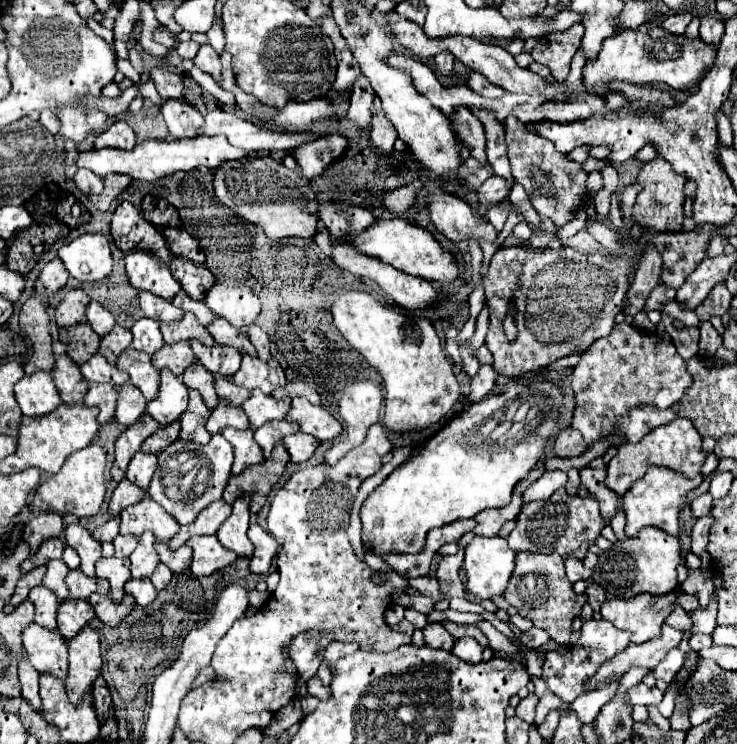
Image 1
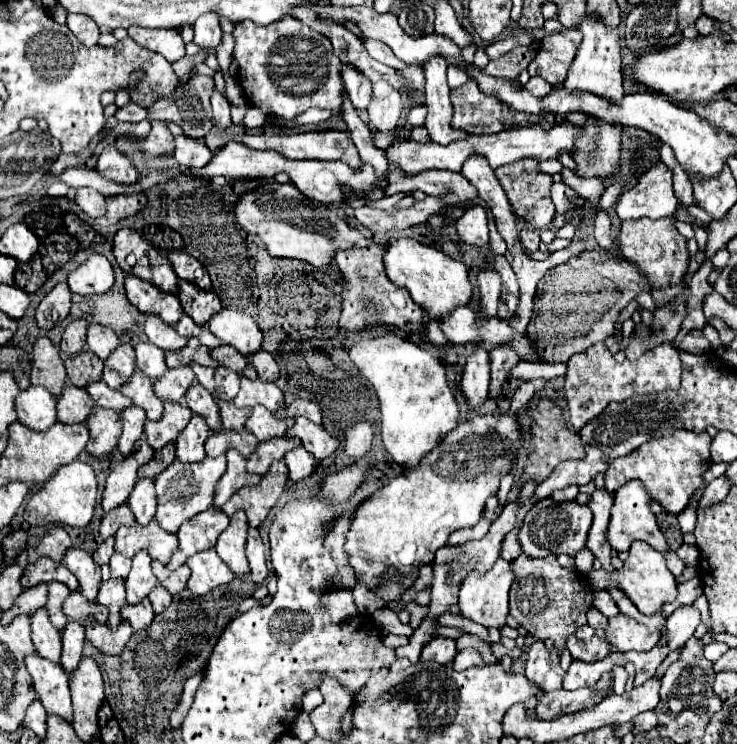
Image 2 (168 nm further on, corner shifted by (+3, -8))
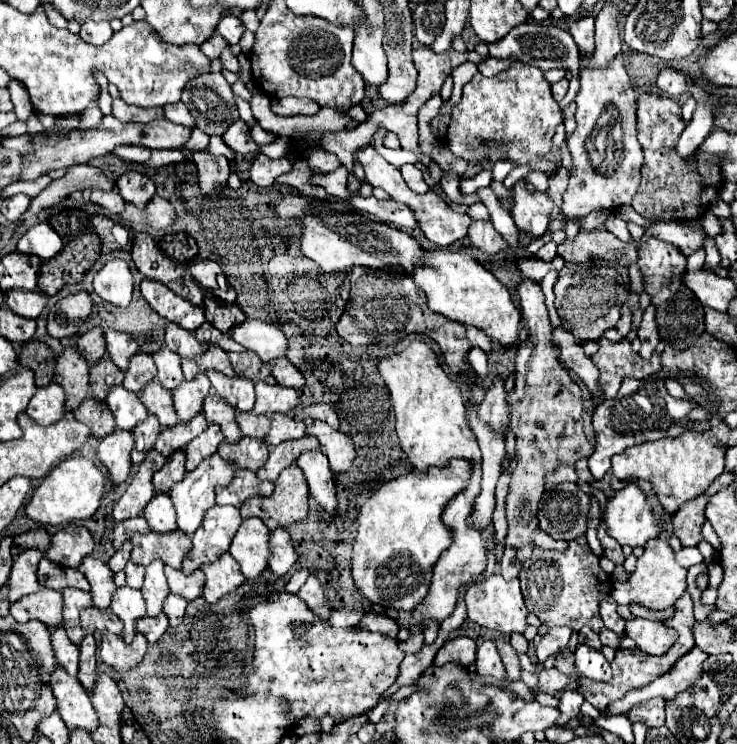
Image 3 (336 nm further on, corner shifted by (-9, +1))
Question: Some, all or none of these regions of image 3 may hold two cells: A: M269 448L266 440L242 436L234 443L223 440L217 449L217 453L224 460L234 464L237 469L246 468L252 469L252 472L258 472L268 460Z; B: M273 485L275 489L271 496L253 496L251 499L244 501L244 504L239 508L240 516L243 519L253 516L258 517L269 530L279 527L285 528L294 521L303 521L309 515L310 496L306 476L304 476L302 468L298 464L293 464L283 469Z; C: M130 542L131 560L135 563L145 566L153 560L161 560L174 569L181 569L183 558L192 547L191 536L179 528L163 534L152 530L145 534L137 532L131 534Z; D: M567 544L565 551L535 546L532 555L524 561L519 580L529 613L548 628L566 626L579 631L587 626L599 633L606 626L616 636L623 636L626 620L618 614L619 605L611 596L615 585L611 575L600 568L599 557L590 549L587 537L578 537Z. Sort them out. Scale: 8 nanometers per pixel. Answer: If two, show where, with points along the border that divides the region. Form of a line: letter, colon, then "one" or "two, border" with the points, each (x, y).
A: one
B: one
C: one
D: two, border (610, 596), (606, 596), (598, 606), (598, 612), (604, 625)

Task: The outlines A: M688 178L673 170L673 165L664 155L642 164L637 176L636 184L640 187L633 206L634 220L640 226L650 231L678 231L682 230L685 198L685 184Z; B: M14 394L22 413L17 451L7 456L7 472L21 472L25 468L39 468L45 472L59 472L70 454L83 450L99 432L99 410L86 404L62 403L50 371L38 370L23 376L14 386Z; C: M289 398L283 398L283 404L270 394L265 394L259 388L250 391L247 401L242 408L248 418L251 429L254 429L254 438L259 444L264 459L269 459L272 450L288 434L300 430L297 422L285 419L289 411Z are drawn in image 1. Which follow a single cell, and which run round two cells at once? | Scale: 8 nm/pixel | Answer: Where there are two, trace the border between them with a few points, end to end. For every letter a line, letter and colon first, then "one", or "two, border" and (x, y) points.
A: one
B: two, border (62, 403), (44, 415), (22, 416)
C: two, border (284, 419), (265, 421), (254, 429)

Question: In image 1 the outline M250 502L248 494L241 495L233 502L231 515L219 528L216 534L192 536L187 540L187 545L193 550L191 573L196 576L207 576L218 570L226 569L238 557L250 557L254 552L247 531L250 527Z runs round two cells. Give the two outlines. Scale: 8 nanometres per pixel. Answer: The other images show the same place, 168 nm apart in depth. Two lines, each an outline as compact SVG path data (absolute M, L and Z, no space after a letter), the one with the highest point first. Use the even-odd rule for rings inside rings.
M248 494L239 496L233 502L231 515L216 532L219 542L233 550L238 557L249 558L254 552L254 546L247 534L250 527L250 502Z
M216 534L192 536L187 545L193 550L191 573L207 576L218 570L226 569L238 556L223 546Z

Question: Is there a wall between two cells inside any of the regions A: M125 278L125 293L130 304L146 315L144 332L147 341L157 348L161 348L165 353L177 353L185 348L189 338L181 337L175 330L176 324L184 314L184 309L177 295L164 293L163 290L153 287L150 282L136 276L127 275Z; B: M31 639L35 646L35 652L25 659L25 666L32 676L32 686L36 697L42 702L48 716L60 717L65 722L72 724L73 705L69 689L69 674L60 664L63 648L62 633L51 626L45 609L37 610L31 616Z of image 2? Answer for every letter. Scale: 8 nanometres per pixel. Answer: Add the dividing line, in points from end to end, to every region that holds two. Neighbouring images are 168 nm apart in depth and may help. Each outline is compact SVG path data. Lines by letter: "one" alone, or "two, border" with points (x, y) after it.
A: two, border (146, 315), (154, 313), (166, 324), (174, 327)
B: two, border (35, 652), (49, 661), (59, 664)

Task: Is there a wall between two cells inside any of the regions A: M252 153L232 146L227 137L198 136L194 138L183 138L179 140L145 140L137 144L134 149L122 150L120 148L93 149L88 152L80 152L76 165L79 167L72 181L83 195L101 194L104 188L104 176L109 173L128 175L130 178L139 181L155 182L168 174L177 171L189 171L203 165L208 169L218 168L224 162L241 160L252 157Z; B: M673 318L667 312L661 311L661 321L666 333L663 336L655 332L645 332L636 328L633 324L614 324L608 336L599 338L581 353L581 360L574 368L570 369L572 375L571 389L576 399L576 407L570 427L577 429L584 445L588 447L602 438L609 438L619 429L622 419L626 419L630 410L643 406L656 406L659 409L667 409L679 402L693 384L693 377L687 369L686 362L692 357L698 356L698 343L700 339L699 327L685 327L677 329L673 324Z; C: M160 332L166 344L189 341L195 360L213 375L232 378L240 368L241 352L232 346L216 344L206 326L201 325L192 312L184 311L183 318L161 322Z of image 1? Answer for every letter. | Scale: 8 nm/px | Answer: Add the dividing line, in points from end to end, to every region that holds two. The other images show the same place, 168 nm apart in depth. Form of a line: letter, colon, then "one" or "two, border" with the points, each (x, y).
A: two, border (79, 168), (86, 167), (103, 178)
B: two, border (666, 333), (673, 342), (676, 351), (686, 361)
C: two, border (187, 340), (195, 338), (206, 345), (215, 344)

